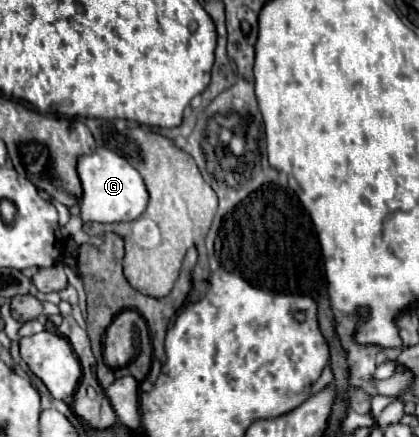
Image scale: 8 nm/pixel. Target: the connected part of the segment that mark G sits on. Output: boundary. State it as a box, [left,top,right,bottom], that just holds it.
[78,149,148,223]

